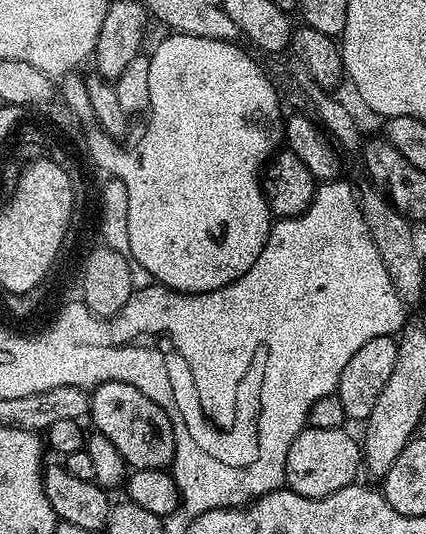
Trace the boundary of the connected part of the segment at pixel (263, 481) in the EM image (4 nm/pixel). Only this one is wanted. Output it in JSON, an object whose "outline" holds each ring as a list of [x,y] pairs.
{"outline":[[[323,181],[316,186],[315,196],[311,204],[305,209],[305,213],[294,215],[288,219],[276,218],[271,224],[271,232],[265,241],[265,249],[261,249],[261,253],[257,253],[257,261],[253,261],[253,265],[249,265],[249,269],[245,273],[241,273],[241,277],[237,277],[237,281],[233,281],[229,285],[225,285],[221,289],[213,289],[206,291],[200,295],[186,295],[180,291],[174,291],[168,287],[161,287],[158,285],[150,285],[151,287],[143,287],[132,290],[129,301],[125,301],[125,305],[116,315],[112,315],[110,319],[105,319],[105,325],[109,327],[91,327],[91,337],[87,339],[87,375],[103,375],[104,380],[112,379],[113,381],[121,381],[133,385],[133,389],[141,389],[141,393],[145,393],[145,397],[149,397],[149,401],[153,401],[157,405],[161,405],[161,409],[165,409],[165,413],[172,418],[173,425],[173,441],[175,442],[175,452],[173,453],[173,461],[169,468],[171,478],[175,480],[175,488],[179,490],[179,501],[182,510],[188,511],[188,516],[194,517],[212,511],[213,509],[221,509],[222,507],[245,507],[252,503],[255,499],[261,498],[263,495],[268,495],[270,491],[280,490],[286,484],[285,477],[285,457],[289,457],[289,445],[293,445],[293,441],[302,431],[308,426],[309,416],[313,405],[317,401],[321,401],[321,397],[326,395],[333,395],[338,392],[339,382],[341,381],[341,373],[345,369],[345,365],[353,358],[353,353],[357,353],[357,349],[361,349],[361,345],[365,345],[365,341],[373,341],[373,337],[381,337],[382,335],[390,335],[392,337],[398,336],[399,332],[403,330],[405,322],[405,306],[393,289],[393,281],[389,281],[389,273],[385,273],[385,265],[381,265],[381,257],[377,253],[377,249],[373,245],[373,237],[369,233],[369,229],[363,220],[363,214],[359,208],[359,200],[356,192],[351,192],[351,187],[347,183],[339,183],[340,181]]]}

